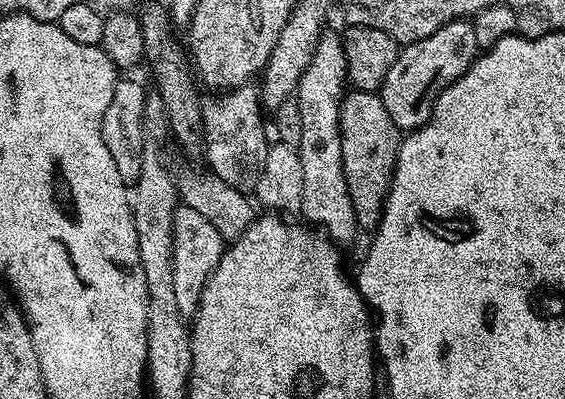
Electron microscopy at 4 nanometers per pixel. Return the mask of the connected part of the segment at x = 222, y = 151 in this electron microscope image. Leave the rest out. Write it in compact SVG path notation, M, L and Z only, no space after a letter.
M246 83L214 97L217 97L214 101L206 100L201 106L204 160L209 160L208 168L223 179L223 183L235 187L240 193L252 194L259 183L259 175L263 175L263 163L267 163L271 144L270 138L265 138L267 121L261 118L263 106L258 86Z

